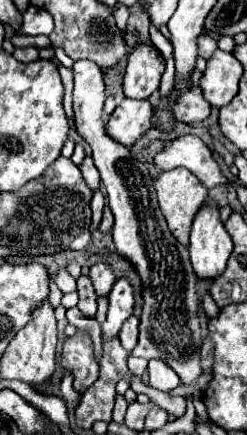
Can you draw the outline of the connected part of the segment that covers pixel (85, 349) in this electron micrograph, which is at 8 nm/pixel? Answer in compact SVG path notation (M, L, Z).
M79 331L77 335L69 337L61 351L61 361L57 363L57 371L51 383L59 383L65 369L73 371L73 387L77 393L89 389L99 377L99 363L93 357L93 343L87 333Z

